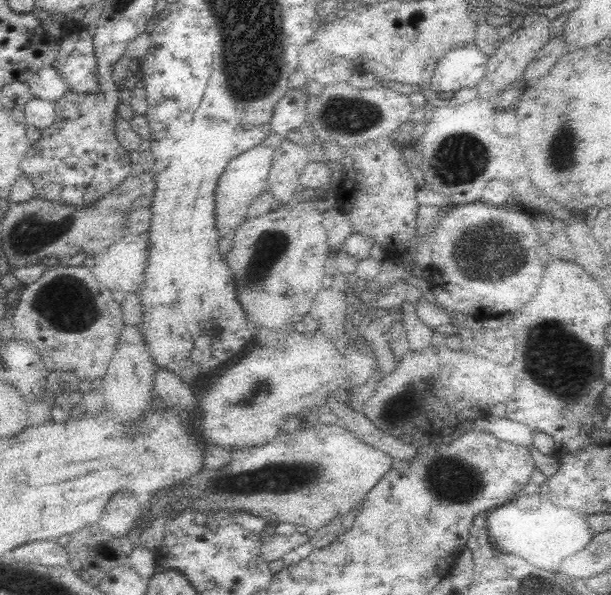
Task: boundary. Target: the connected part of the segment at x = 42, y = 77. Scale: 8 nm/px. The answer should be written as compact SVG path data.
M52 65L42 67L26 81L26 84L30 87L33 97L51 102L59 101L68 90L65 78L61 77Z

